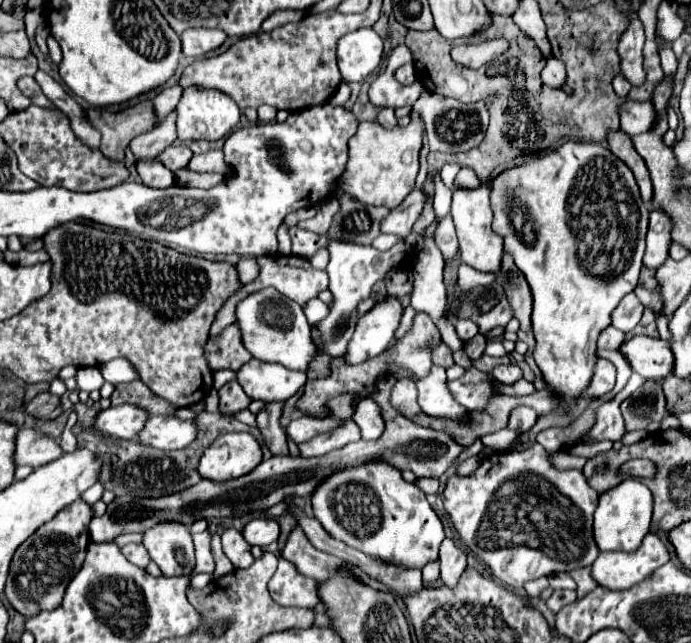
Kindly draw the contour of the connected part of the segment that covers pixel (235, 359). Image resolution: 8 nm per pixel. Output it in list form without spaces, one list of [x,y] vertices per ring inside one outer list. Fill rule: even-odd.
[[[230,325],[220,335],[208,337],[204,345],[204,357],[208,361],[210,371],[220,371],[220,369],[238,371],[244,363],[252,359],[252,355],[242,345],[238,325]]]

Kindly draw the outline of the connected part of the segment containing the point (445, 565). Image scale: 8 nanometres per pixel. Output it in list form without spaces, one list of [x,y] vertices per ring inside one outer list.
[[[444,539],[442,547],[440,547],[442,581],[448,587],[456,587],[456,581],[460,579],[464,569],[466,569],[466,553],[452,539]]]

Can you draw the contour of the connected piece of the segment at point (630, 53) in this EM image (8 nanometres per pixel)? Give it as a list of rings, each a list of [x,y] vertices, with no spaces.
[[[632,13],[632,23],[628,23],[628,31],[620,37],[618,55],[620,55],[620,69],[622,75],[632,85],[642,85],[646,75],[642,67],[642,47],[644,47],[644,27],[636,13]]]

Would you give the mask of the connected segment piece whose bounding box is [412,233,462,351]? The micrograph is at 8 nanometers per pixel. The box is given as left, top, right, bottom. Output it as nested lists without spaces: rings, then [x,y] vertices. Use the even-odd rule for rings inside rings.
[[[434,233],[424,239],[424,247],[418,253],[418,263],[414,267],[414,291],[412,291],[412,307],[426,311],[432,315],[434,323],[442,331],[442,339],[446,345],[456,351],[462,347],[454,325],[444,319],[446,309],[446,287],[444,287],[444,259],[440,249],[434,243]]]

